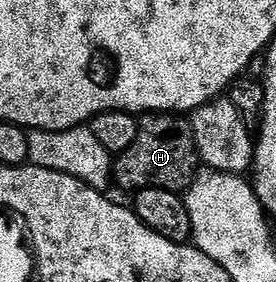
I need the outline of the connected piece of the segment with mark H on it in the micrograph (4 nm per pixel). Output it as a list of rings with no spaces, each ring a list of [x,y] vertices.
[[[150,113],[141,116],[139,122],[138,139],[134,139],[134,143],[130,143],[130,147],[115,158],[115,180],[124,185],[133,181],[137,190],[168,189],[172,193],[187,190],[198,172],[191,124],[183,116],[171,113]]]

